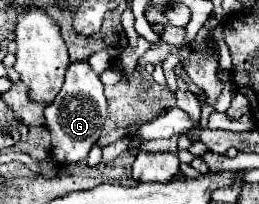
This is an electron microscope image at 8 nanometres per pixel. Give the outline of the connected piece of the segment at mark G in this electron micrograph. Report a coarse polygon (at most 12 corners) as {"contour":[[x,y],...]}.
{"contour":[[88,60],[44,110],[58,162],[86,160],[108,118]]}

